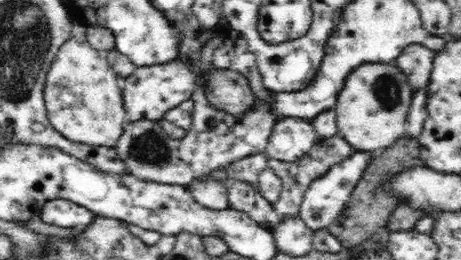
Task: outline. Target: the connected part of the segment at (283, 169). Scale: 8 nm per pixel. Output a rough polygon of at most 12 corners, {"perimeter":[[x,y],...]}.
{"perimeter":[[342,136],[320,138],[293,162],[268,158],[281,180],[280,218],[299,216],[308,187],[356,152]]}

